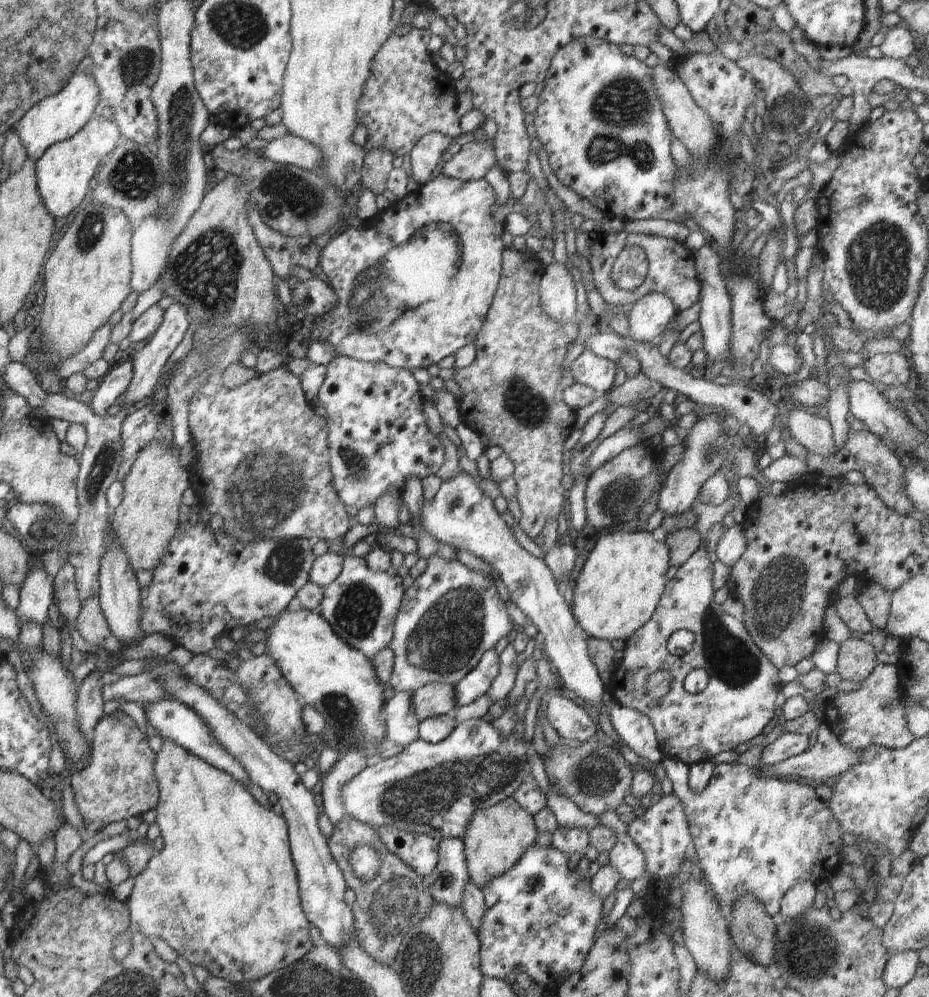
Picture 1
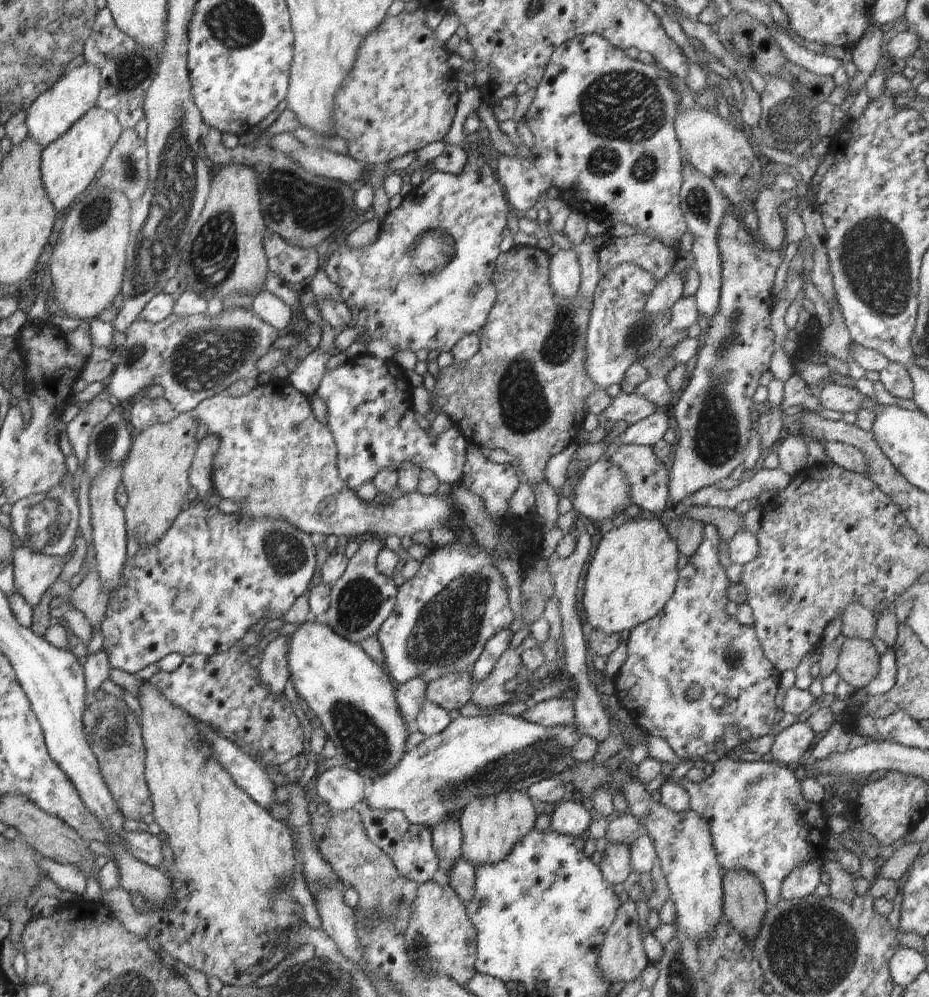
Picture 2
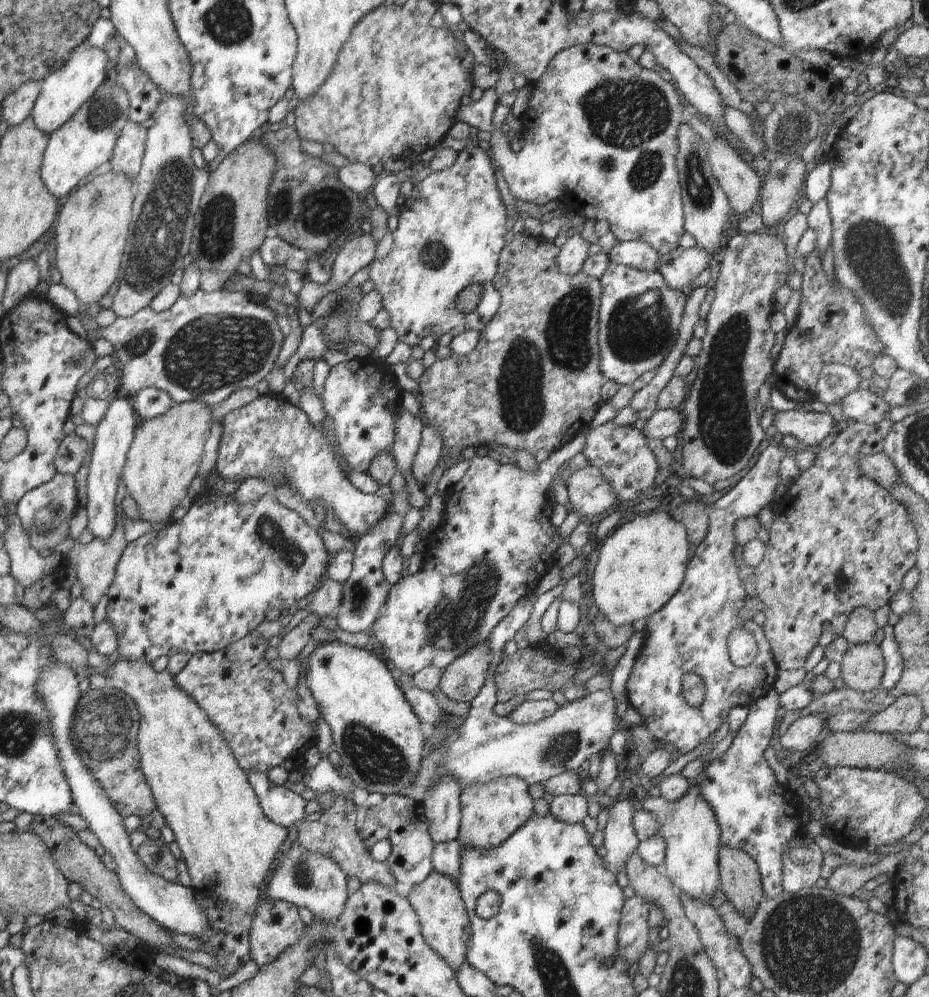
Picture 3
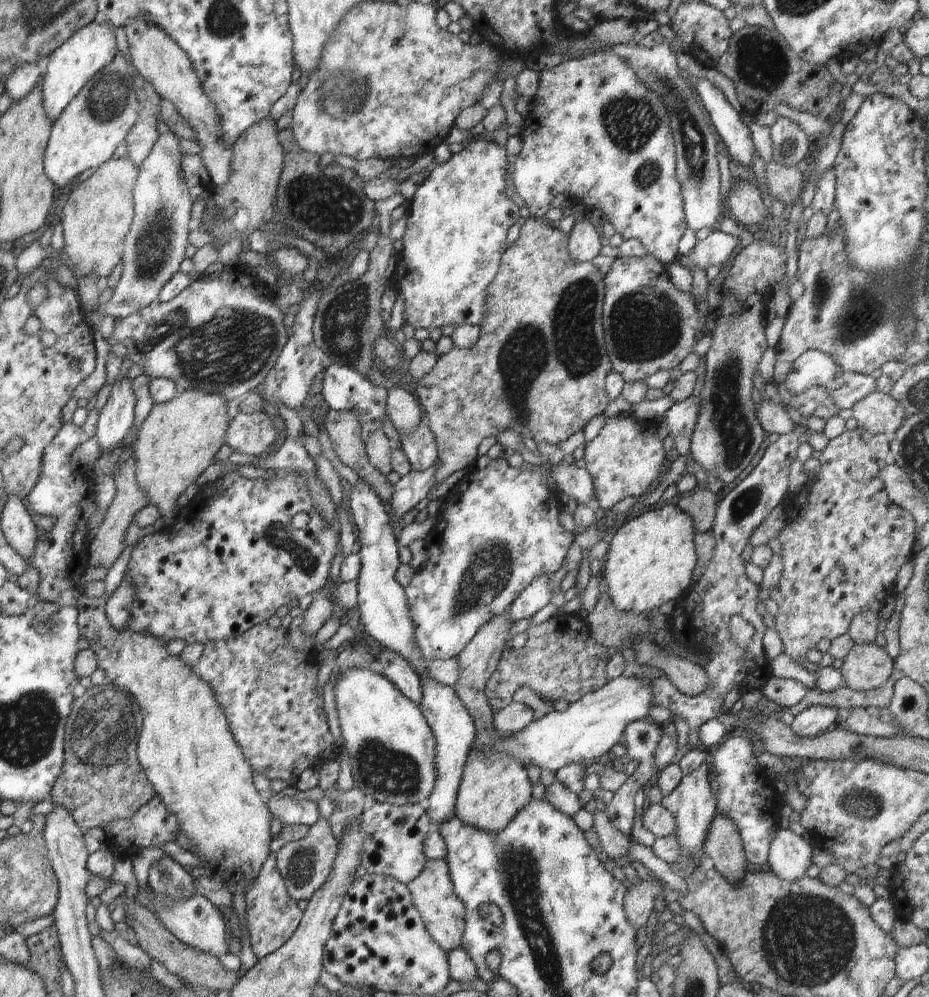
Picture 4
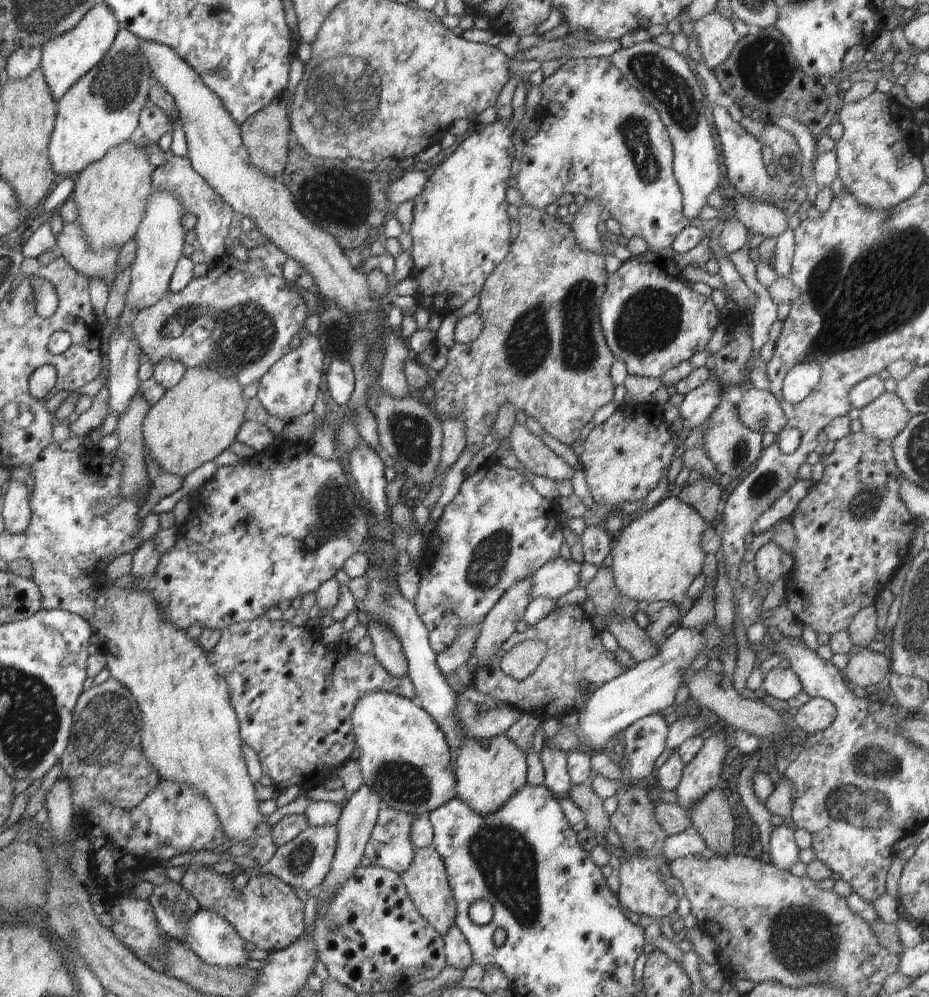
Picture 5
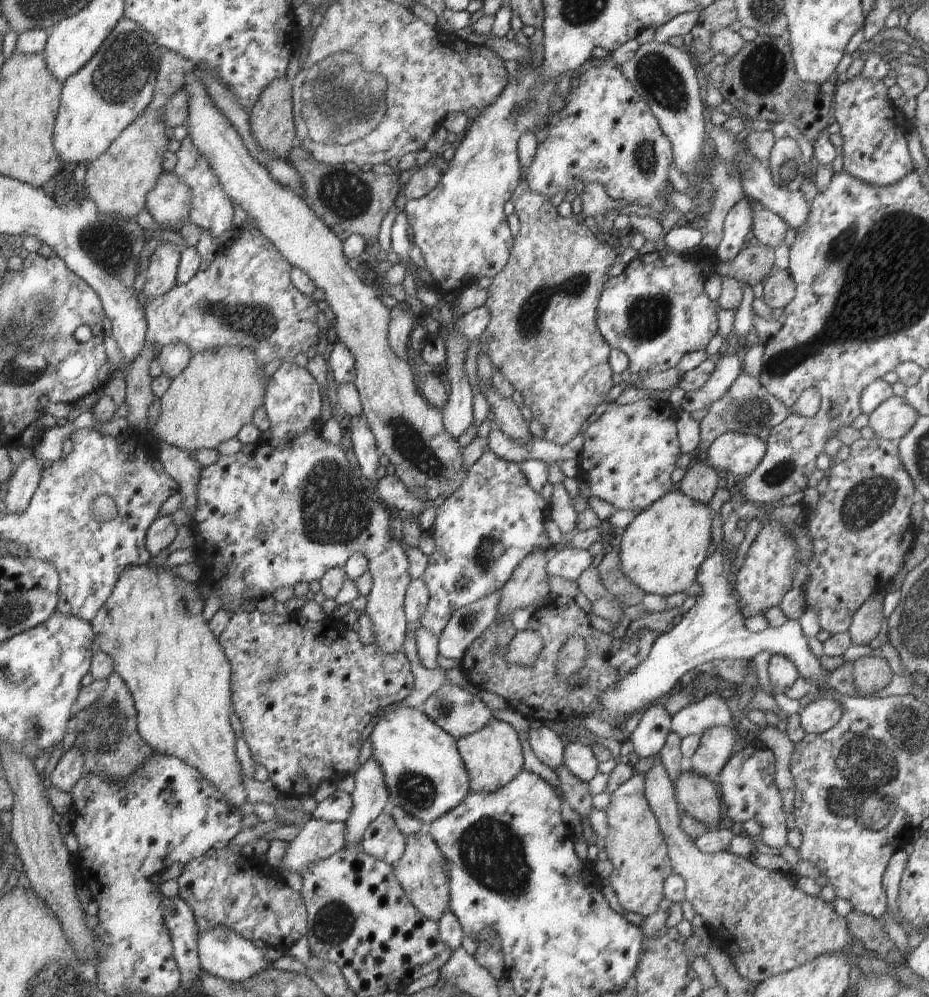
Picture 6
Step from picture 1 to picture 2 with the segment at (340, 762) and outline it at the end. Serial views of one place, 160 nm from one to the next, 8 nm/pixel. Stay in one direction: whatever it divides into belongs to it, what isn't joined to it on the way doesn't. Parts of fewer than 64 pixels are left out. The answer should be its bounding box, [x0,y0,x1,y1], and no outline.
[313,766,366,812]

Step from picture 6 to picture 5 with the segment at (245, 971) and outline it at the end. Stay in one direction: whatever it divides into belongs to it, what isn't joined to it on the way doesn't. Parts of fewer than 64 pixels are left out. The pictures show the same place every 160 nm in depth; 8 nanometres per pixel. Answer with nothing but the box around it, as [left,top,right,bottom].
[184,908,249,968]

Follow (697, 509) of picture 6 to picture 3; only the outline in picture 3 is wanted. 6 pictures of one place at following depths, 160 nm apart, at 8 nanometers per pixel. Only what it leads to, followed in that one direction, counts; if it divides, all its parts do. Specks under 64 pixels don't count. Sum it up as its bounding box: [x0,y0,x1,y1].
[592,511,690,626]

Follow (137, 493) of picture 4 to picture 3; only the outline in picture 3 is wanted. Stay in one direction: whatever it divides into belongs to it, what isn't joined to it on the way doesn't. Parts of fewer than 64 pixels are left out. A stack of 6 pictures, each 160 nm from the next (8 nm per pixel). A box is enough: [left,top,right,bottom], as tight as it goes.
[65,515,128,608]

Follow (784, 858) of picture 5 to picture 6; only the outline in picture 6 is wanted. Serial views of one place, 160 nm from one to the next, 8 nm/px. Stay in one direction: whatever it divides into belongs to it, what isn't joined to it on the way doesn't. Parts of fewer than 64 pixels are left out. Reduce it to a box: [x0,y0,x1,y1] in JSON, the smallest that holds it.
[715,742,789,852]

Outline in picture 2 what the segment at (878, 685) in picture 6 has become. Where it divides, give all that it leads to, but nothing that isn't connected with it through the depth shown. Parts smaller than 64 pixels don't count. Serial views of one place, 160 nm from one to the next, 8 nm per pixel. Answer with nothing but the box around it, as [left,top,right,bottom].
[836,638,879,689]

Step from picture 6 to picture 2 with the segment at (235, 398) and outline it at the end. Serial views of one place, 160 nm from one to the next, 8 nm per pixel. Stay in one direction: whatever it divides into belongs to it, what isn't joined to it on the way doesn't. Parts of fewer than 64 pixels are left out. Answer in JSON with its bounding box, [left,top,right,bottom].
[122,413,199,546]

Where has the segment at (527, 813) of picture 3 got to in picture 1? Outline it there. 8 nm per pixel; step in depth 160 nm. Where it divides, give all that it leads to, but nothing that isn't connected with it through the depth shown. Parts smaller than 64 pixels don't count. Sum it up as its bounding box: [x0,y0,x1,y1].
[462,797,538,890]

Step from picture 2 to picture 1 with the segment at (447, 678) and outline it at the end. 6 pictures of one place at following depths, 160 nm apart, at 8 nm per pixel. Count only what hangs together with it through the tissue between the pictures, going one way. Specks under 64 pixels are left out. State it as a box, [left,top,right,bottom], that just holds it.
[410,683,457,722]

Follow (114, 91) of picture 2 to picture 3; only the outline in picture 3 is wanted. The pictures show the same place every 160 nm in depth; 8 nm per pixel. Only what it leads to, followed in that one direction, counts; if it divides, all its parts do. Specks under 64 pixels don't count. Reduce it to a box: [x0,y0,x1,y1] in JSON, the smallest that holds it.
[87,18,164,125]

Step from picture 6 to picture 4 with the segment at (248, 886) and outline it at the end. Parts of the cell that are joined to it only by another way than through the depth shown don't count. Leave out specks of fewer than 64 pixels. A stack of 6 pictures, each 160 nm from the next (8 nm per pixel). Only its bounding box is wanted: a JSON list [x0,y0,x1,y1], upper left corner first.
[245,852,303,959]

